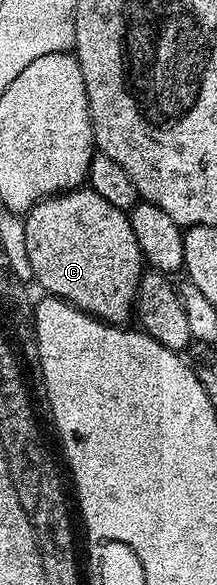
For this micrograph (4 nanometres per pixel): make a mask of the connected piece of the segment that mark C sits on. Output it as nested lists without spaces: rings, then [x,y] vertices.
[[[70,189],[66,193],[58,193],[36,202],[36,206],[29,209],[24,217],[24,234],[32,276],[35,284],[40,284],[47,296],[60,297],[75,309],[81,309],[110,325],[123,326],[133,320],[136,288],[140,276],[146,272],[146,262],[125,210],[106,203],[106,199],[102,199],[102,195],[98,195],[93,189]]]

